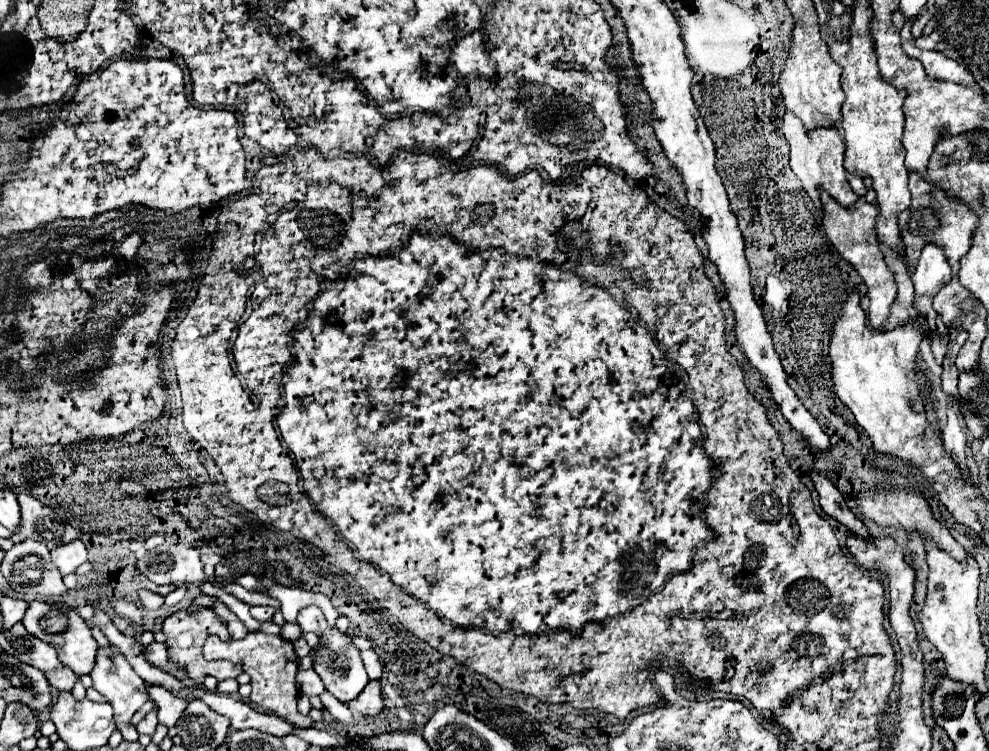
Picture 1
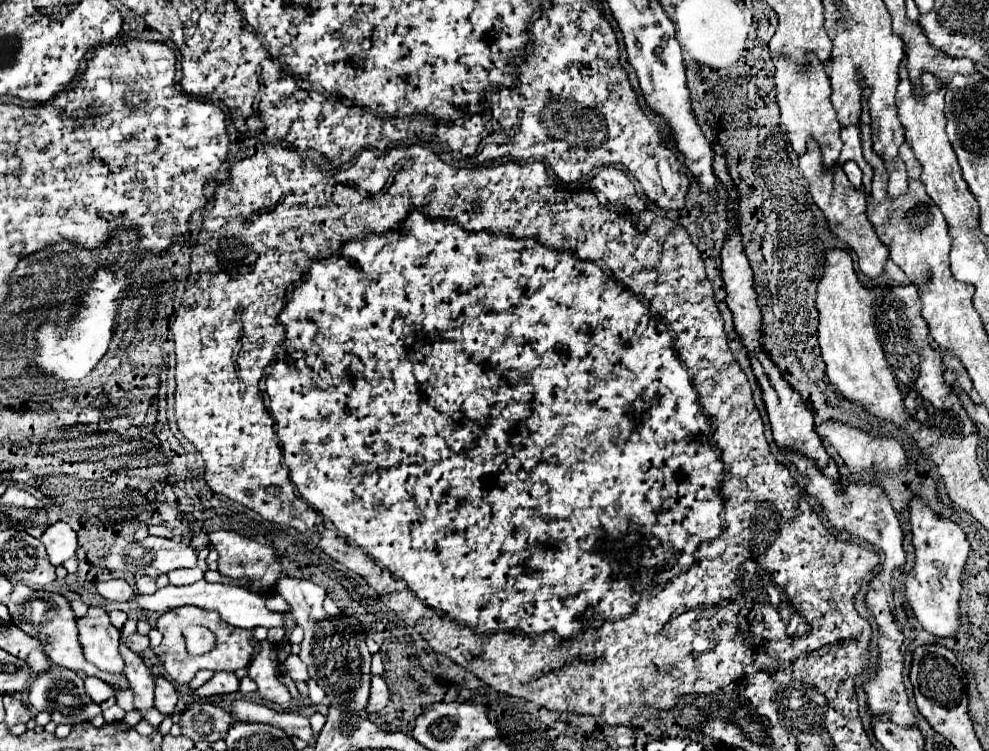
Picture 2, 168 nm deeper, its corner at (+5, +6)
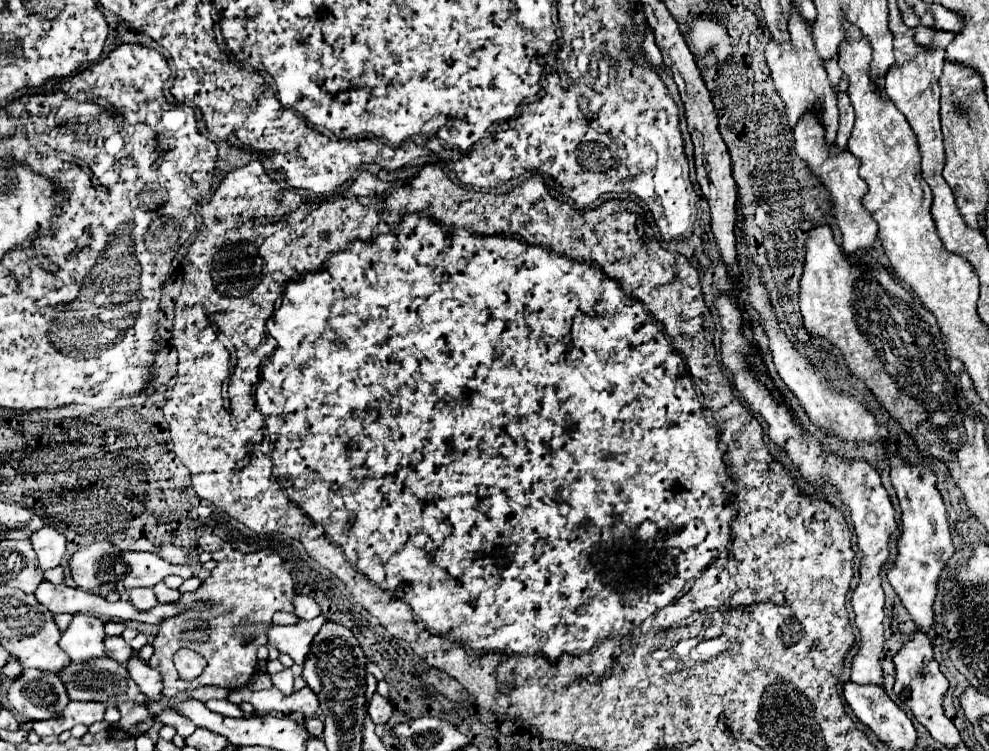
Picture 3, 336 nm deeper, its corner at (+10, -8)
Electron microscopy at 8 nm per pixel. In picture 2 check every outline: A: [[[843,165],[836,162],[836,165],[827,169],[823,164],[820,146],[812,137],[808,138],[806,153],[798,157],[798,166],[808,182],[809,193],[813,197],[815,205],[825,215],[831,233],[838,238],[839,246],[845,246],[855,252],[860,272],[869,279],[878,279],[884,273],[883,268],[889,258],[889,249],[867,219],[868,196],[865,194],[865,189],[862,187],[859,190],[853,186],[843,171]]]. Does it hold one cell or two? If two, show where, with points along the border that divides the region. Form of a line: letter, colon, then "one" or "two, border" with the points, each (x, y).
A: one

